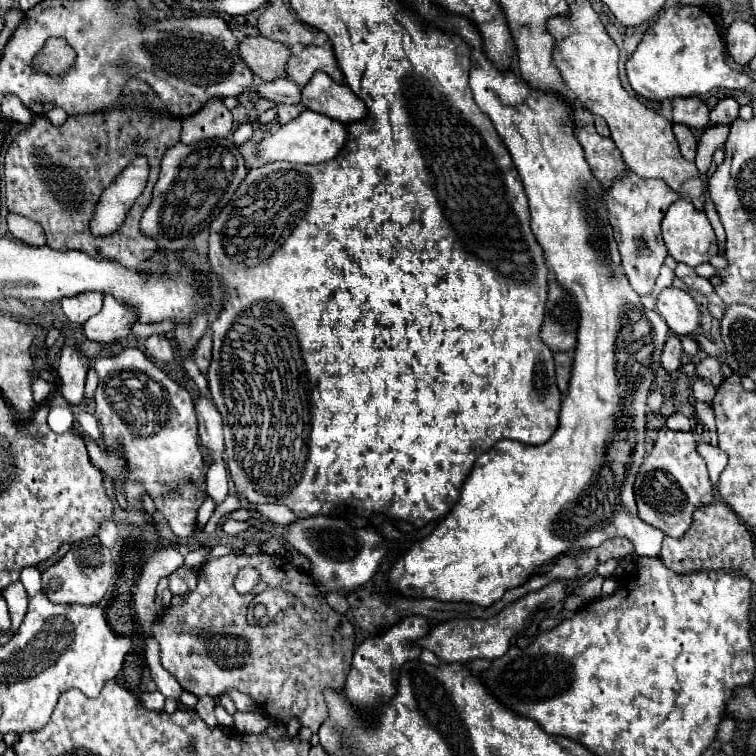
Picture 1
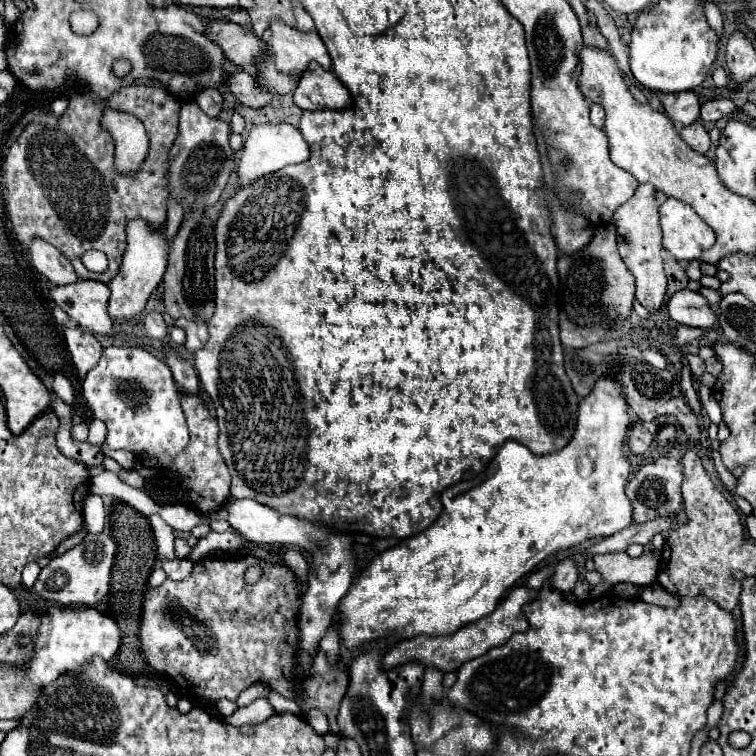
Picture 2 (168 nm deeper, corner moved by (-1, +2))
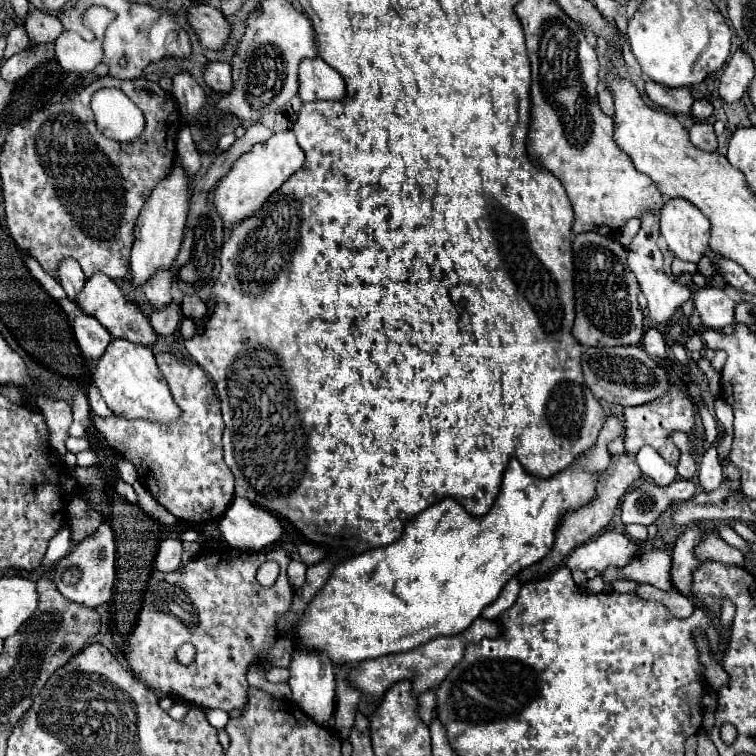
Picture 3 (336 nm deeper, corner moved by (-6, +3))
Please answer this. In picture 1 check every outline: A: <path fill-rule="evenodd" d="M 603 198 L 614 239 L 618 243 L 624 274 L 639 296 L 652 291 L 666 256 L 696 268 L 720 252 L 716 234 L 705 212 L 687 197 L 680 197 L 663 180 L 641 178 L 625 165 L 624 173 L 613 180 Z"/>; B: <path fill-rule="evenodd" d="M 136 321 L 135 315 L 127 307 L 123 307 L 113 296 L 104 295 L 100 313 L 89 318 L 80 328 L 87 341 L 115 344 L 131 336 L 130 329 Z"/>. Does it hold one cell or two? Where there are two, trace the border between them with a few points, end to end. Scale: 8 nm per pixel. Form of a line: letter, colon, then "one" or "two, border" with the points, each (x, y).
A: two, border (680, 198), (667, 208), (660, 222), (660, 235), (669, 254)
B: one

